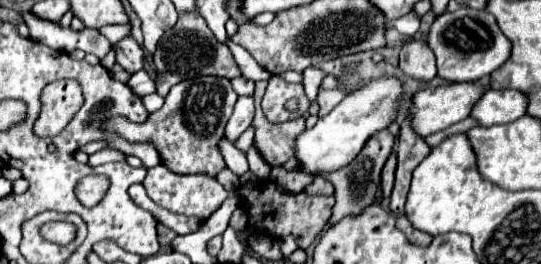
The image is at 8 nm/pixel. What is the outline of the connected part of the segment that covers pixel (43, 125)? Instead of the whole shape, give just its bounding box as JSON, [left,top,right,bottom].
[34,79,81,136]

